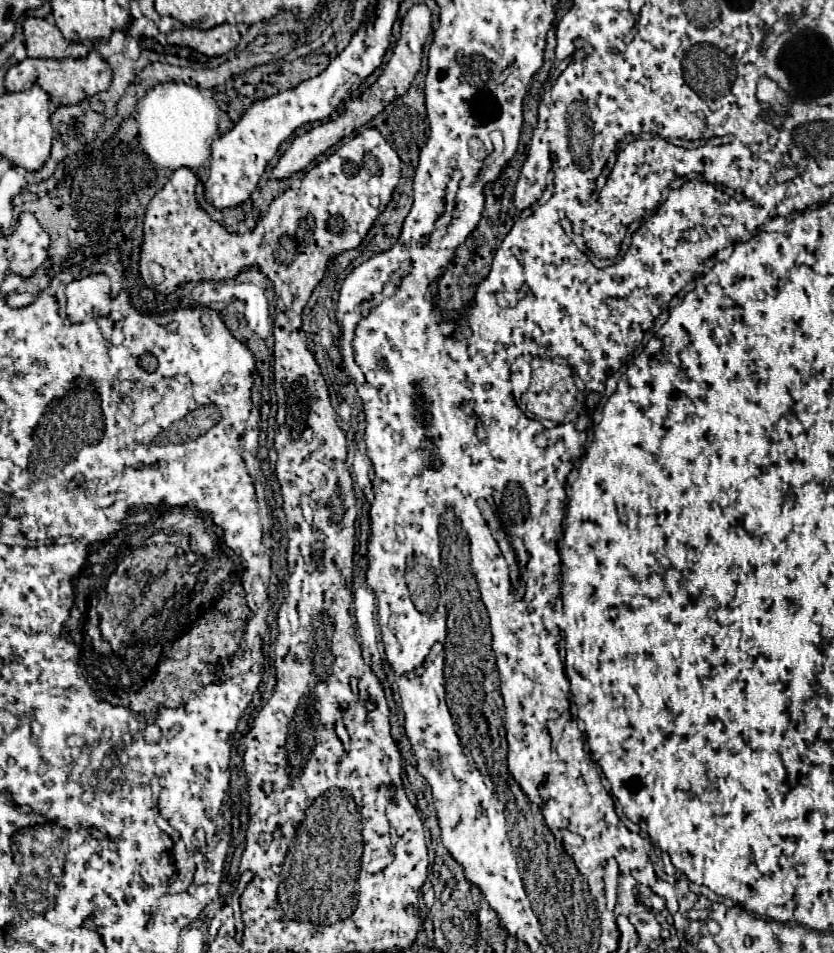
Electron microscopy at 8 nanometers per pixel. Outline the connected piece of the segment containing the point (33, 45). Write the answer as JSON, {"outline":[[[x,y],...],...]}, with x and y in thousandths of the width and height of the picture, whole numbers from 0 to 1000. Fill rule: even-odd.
{"outline":[[[32,18],[28,22],[28,37],[32,60],[37,62],[97,62],[109,54],[109,49],[100,45],[88,45],[85,49],[85,43],[80,43],[56,20]]]}

